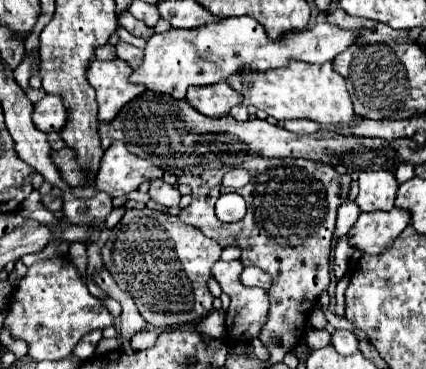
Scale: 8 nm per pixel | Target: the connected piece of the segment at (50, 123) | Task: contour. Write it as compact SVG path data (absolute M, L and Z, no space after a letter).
M45 95L41 101L35 103L35 111L33 111L33 123L39 131L43 133L51 133L51 131L61 131L61 127L67 121L65 115L65 107L61 97L55 95Z

